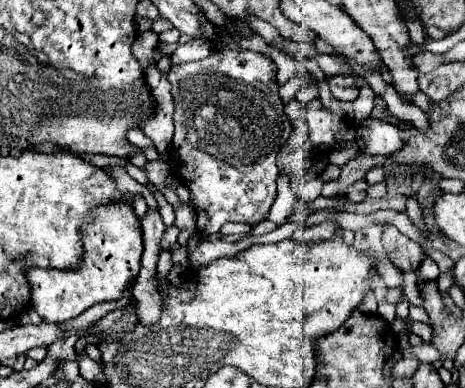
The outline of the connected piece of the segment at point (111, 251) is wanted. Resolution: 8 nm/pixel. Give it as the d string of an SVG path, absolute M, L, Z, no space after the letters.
M100 206L84 224L82 238L86 258L78 270L32 268L28 274L28 282L32 282L30 302L44 322L64 324L98 302L116 302L140 274L142 230L132 206Z

